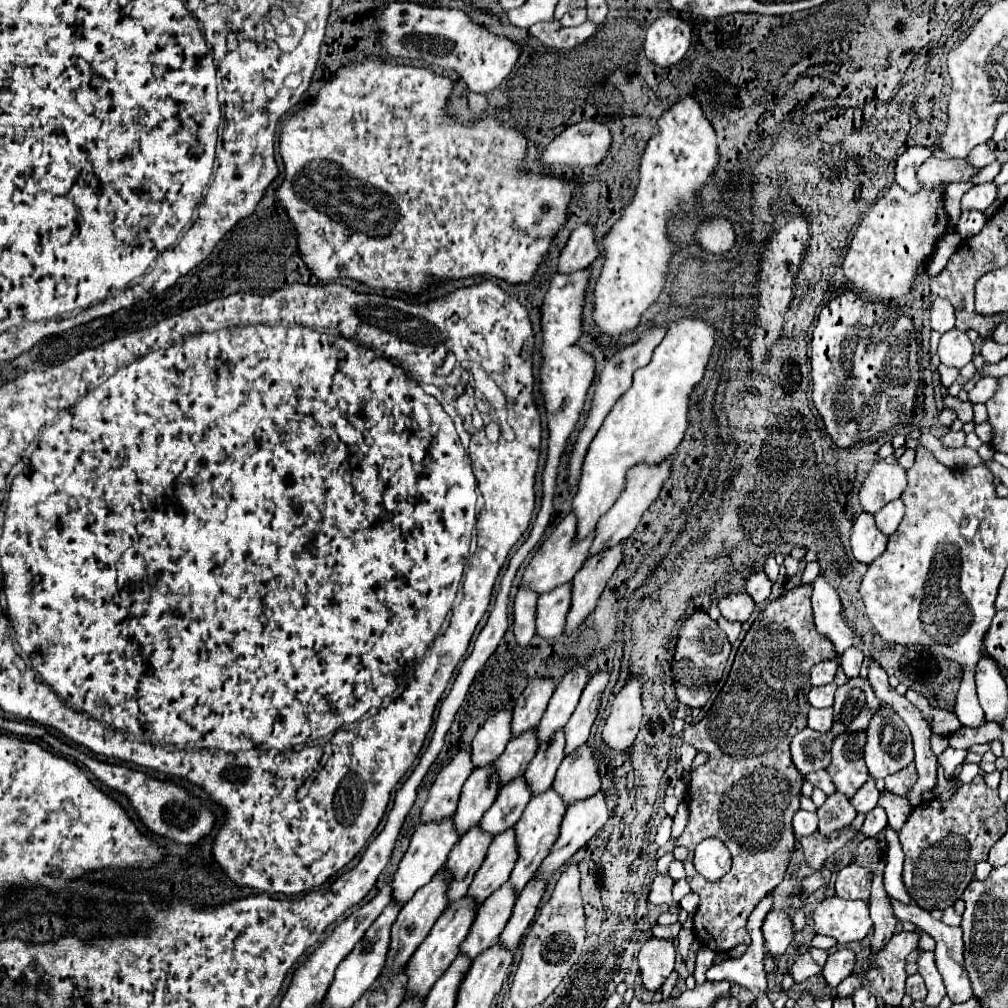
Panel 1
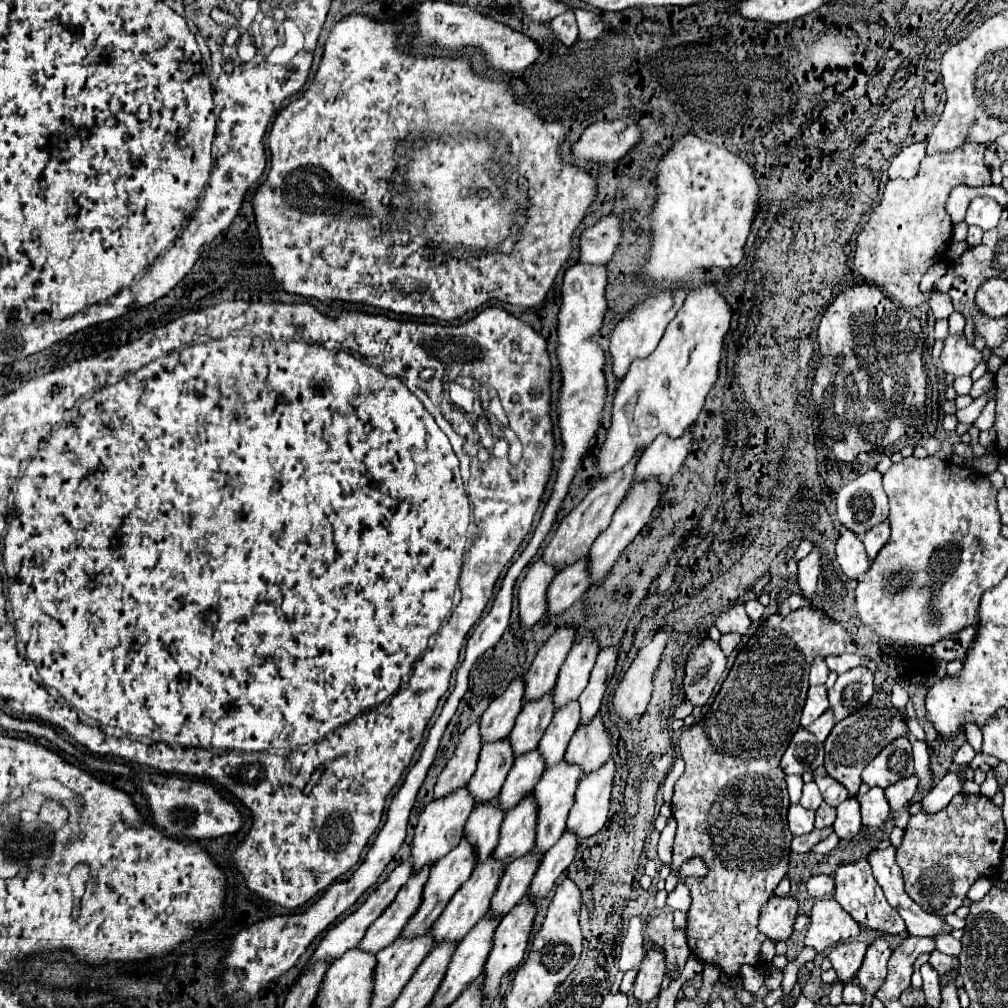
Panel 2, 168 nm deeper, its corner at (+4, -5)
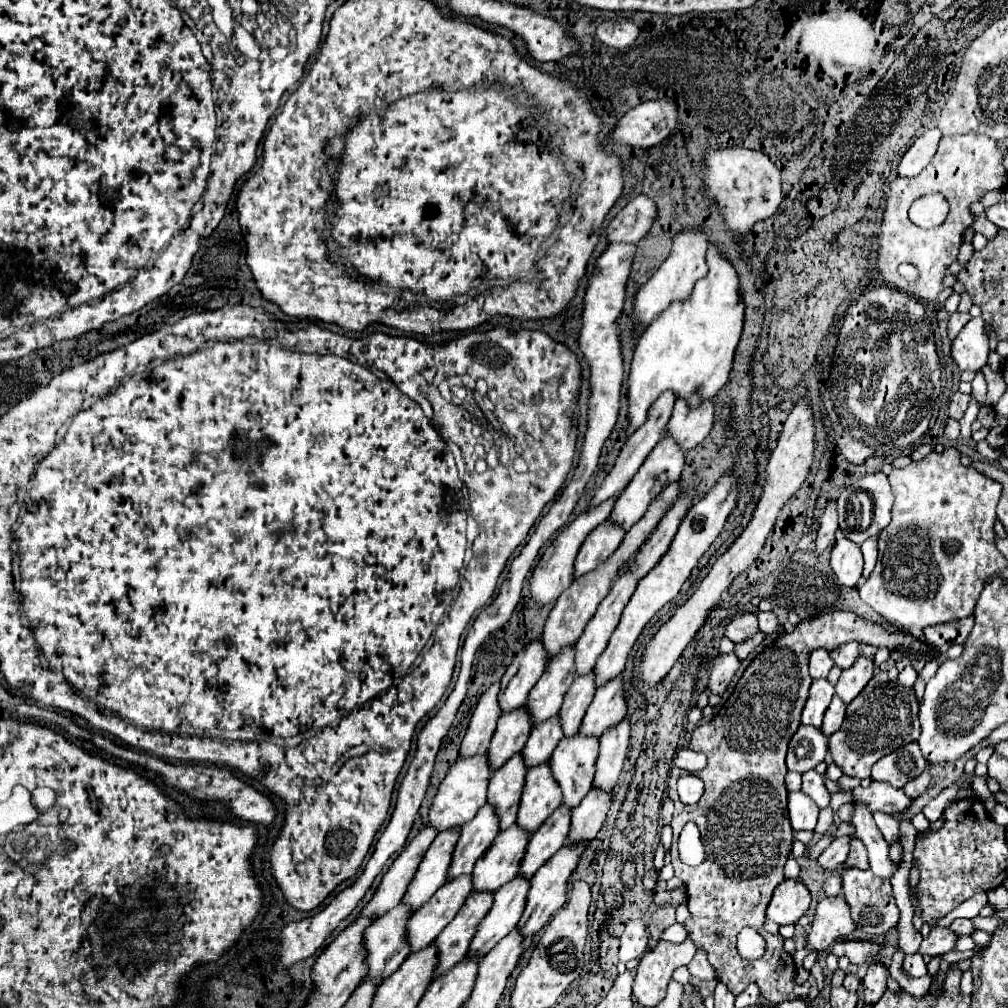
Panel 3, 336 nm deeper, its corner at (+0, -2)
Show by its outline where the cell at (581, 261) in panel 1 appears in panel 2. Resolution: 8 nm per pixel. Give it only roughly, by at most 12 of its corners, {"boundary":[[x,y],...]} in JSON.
{"boundary":[[611,213],[581,233],[581,263],[609,263],[621,219]]}

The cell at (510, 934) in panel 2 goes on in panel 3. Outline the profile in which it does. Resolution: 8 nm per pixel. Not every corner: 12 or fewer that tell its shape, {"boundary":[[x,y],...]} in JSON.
{"boundary":[[565,844],[535,876],[517,924],[539,932],[565,902],[567,880],[587,844]]}

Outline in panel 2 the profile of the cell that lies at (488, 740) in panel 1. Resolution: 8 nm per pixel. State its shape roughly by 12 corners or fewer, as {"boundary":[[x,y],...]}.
{"boundary":[[513,679],[481,715],[483,741],[509,737],[525,681]]}

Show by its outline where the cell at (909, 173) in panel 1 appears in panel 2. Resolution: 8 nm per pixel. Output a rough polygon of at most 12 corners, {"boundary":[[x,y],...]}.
{"boundary":[[927,143],[905,147],[889,165],[891,179],[915,177]]}

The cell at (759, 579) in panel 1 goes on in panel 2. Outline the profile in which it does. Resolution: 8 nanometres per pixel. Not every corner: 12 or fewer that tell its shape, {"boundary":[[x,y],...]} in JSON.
{"boundary":[[757,599],[745,603],[751,621],[761,621],[765,607]]}

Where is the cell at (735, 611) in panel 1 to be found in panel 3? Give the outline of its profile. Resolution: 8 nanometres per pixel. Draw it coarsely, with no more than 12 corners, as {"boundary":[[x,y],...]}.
{"boundary":[[741,614],[725,626],[725,636],[741,642],[757,634],[757,616]]}

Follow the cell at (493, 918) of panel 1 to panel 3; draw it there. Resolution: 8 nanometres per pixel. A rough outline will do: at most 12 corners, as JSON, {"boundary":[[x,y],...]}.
{"boundary":[[561,804],[529,838],[519,876],[531,876],[565,844]]}

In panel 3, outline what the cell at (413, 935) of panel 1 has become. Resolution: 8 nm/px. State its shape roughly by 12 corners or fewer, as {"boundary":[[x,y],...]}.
{"boundary":[[485,804],[461,828],[447,882],[469,874],[499,834]]}

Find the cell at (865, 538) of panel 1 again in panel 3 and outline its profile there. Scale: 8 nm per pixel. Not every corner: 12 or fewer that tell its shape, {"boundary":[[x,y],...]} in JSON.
{"boundary":[[847,538],[835,542],[831,568],[841,586],[857,586],[861,548]]}

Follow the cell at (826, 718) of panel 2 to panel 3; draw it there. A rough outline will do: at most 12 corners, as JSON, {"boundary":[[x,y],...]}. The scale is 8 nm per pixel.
{"boundary":[[833,696],[821,732],[831,736],[845,718],[845,704]]}

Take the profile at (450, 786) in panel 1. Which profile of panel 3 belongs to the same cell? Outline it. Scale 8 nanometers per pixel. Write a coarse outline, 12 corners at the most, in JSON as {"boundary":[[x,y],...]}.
{"boundary":[[493,684],[481,696],[459,750],[487,754],[501,716]]}

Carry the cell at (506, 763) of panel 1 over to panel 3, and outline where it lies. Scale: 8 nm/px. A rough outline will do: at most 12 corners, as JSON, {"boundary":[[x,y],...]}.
{"boundary":[[573,646],[547,664],[527,698],[533,726],[559,712],[575,680]]}

